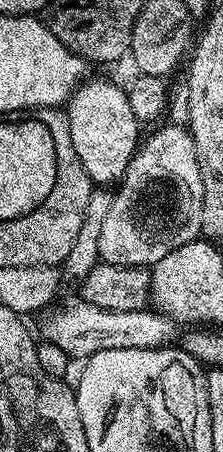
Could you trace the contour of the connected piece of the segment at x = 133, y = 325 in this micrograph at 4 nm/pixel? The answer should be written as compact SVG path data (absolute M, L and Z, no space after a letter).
M76 302L51 316L46 339L52 340L65 354L76 361L86 361L87 357L101 350L133 350L134 348L161 348L172 343L176 321L154 310L101 310L101 306Z

